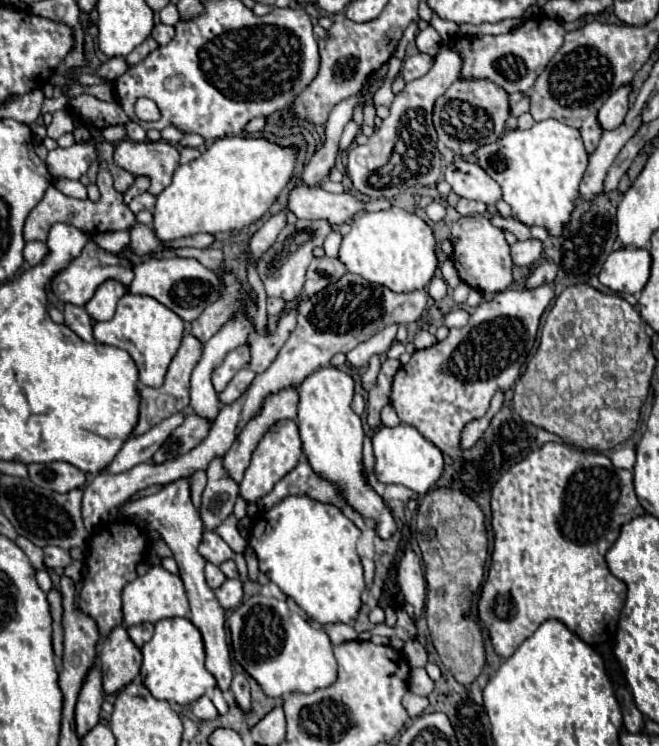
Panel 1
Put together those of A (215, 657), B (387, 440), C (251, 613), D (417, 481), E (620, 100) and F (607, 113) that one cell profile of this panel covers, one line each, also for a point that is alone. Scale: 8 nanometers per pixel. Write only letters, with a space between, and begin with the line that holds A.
A
B D
C
E F

